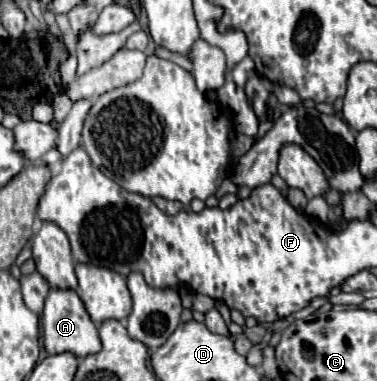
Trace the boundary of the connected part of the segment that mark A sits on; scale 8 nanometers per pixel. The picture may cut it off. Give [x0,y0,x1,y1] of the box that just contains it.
[43,288,101,358]

